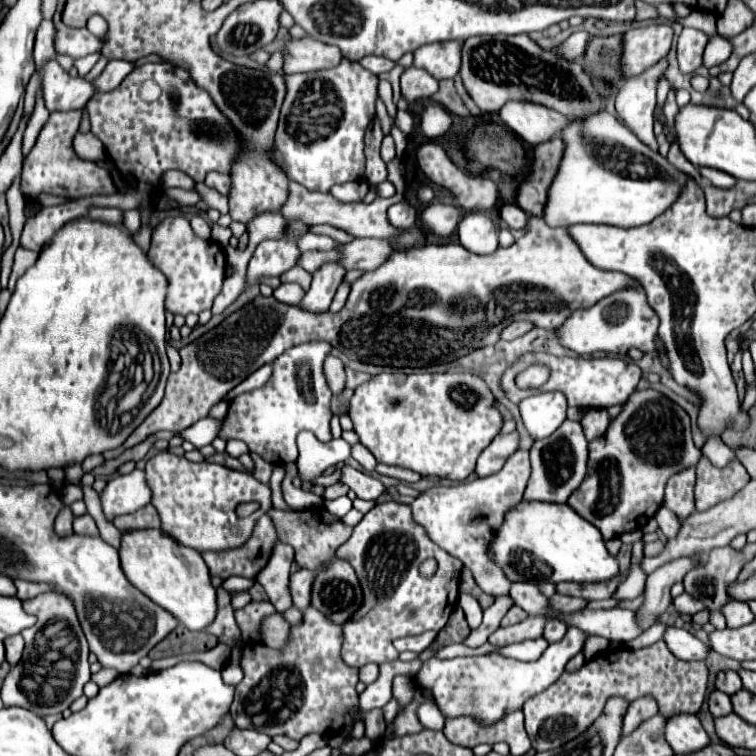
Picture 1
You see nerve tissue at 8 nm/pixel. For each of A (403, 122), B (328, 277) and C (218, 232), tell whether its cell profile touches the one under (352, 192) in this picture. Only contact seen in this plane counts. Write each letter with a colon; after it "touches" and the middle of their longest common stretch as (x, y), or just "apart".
A: apart
B: apart
C: apart

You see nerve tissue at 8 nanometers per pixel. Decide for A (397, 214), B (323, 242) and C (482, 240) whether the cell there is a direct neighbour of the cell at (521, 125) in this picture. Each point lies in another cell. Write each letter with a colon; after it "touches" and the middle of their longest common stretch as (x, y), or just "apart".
A: apart
B: apart
C: apart

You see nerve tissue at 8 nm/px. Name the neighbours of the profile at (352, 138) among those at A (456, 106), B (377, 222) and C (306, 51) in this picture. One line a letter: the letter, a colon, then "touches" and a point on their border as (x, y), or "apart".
A: apart
B: touches (307, 188)
C: touches (317, 71)

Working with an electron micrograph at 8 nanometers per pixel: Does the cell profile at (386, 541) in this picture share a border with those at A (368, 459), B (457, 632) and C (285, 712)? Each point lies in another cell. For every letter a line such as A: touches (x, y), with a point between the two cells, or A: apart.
A: apart
B: touches (447, 619)
C: touches (340, 651)

